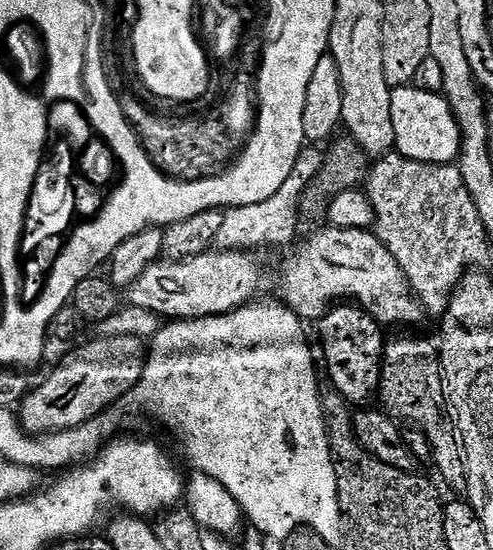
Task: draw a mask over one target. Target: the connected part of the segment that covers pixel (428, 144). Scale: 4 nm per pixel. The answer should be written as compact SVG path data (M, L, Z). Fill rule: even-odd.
M413 86L393 88L391 94L391 117L394 123L395 151L406 158L414 158L414 162L430 162L431 164L450 164L460 154L460 131L458 122L448 106L447 100L439 91L428 91Z

